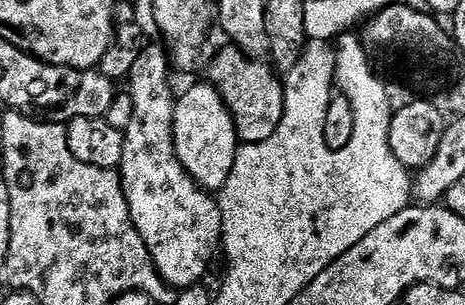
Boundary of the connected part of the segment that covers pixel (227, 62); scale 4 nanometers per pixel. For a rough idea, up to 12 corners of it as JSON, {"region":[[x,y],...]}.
{"region":[[234,45],[206,78],[229,109],[240,140],[277,133],[287,104],[270,62]]}

